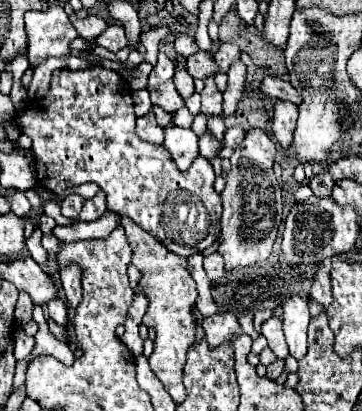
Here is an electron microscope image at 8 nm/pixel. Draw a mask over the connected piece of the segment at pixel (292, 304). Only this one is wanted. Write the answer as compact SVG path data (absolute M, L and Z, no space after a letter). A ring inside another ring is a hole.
M294 294L284 302L284 336L286 344L290 350L290 356L302 358L306 354L306 328L310 322L310 312L308 312L308 300Z

